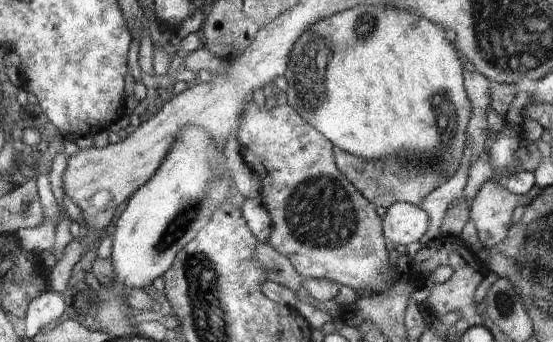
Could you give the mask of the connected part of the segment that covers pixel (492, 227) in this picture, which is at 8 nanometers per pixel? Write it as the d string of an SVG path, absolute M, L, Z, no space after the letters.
M486 181L470 205L470 221L476 226L478 240L491 249L506 236L512 222L512 212L525 205L525 196L512 194L501 183Z

